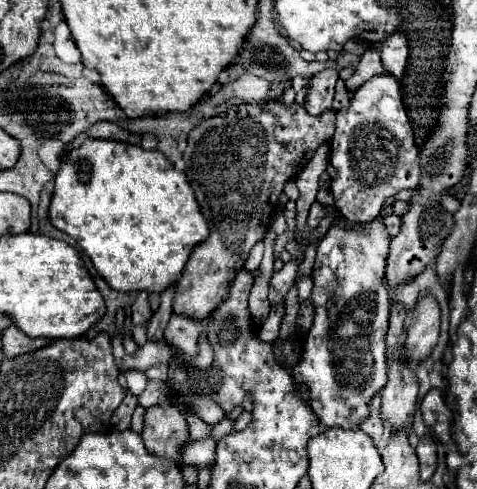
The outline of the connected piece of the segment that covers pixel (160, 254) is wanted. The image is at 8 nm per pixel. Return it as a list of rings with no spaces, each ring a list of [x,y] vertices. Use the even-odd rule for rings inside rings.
[[[100,138],[86,140],[82,146],[74,148],[74,150],[68,150],[68,154],[62,154],[60,168],[58,168],[56,176],[54,176],[54,194],[52,194],[48,218],[50,218],[52,226],[56,226],[58,230],[66,232],[68,236],[72,236],[80,244],[80,248],[92,260],[92,264],[98,270],[98,274],[108,282],[110,288],[120,290],[120,292],[140,292],[140,290],[162,292],[164,288],[168,288],[170,284],[174,284],[180,278],[180,274],[184,270],[184,264],[188,262],[188,256],[190,256],[192,248],[196,244],[200,244],[204,238],[208,238],[206,218],[200,212],[200,206],[198,206],[198,202],[194,198],[194,192],[192,192],[192,188],[190,188],[184,172],[174,170],[174,166],[168,164],[166,156],[160,150],[144,150],[144,148],[138,148],[138,146],[132,146],[132,144],[110,142],[110,140],[100,140]]]

